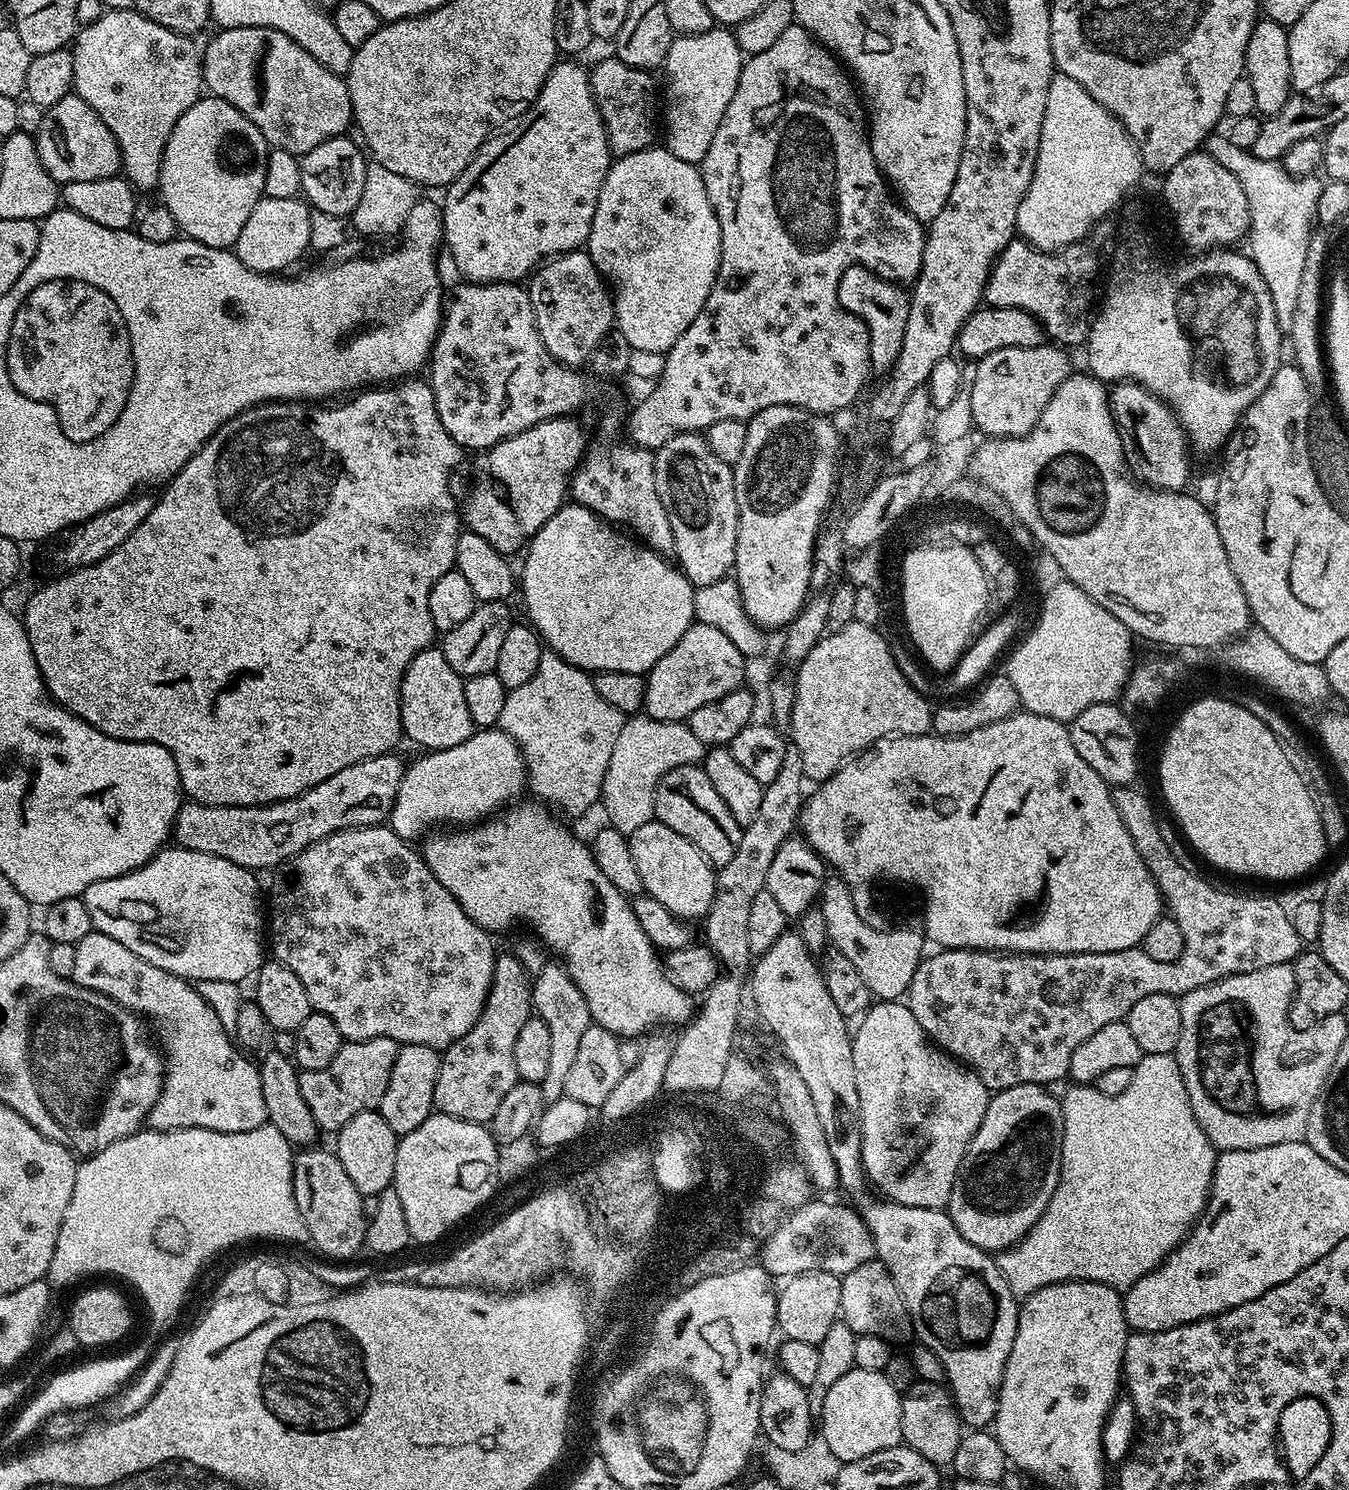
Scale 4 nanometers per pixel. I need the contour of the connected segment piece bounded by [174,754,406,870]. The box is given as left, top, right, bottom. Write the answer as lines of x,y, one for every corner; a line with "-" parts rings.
385,754
354,762
354,766
338,770
326,782
318,782
318,786
277,804
206,806
184,802
176,815
174,840
181,848
214,854
243,868
272,870
330,834
383,825
395,804
405,769
405,762
396,754

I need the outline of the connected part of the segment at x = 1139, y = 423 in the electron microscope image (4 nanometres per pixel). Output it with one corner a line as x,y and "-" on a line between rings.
1120,382
1111,389
1110,403
1117,428
1130,441
1131,451
1133,448
1140,459
1139,475
1153,488
1187,489
1188,479
1192,476
1188,435
1184,433
1184,427
1180,425
1168,401
1160,399
1142,384

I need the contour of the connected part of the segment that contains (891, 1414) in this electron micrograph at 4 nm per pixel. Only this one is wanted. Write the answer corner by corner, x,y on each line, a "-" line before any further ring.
851,1368
830,1390
822,1402
818,1432
835,1457
849,1464
858,1458
878,1454
878,1450
899,1448
902,1444
902,1392
883,1372

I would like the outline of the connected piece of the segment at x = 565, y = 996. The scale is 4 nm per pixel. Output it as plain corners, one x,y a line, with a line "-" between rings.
546,962
532,980
532,1011
540,1016
542,1022
546,1022
546,1027
550,1029
550,1063
546,1078
539,1085
545,1101
548,1102
559,1100
564,1095
566,1074
578,1055
581,1039
586,1035
588,1027
593,1024
590,1006
586,1006
582,990
578,990
574,978
570,978
563,963
555,963

